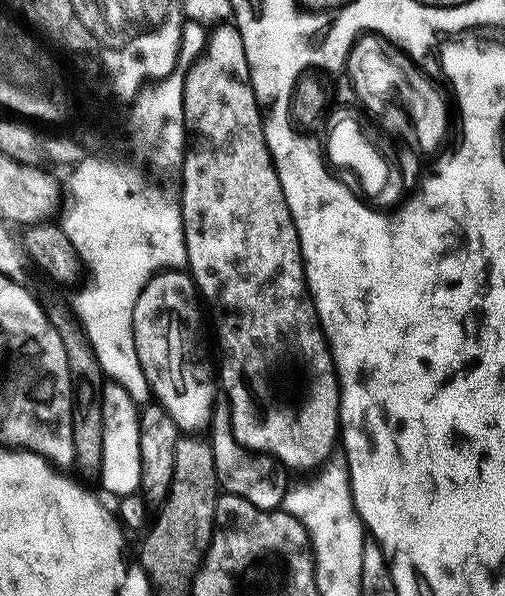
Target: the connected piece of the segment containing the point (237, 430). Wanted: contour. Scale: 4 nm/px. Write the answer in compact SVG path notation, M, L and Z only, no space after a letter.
M223 22L207 35L206 46L201 55L184 72L183 83L183 118L189 135L194 135L188 144L188 151L180 167L182 186L180 185L180 203L182 205L182 231L186 234L186 259L188 272L192 277L201 299L210 303L214 311L214 324L218 327L218 340L222 343L222 368L220 364L220 384L226 387L226 396L230 399L230 424L234 427L234 436L239 445L258 454L269 454L281 462L287 469L304 468L308 464L317 465L325 461L330 450L340 436L338 405L338 373L334 371L334 358L330 355L330 345L322 333L318 322L318 311L314 308L314 299L306 286L306 268L302 264L300 238L290 213L280 178L274 169L274 160L266 145L266 135L262 129L264 113L258 107L258 99L250 85L250 67L244 54L244 42L233 23Z

